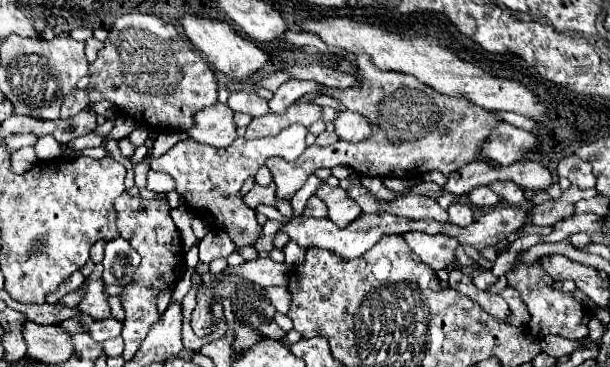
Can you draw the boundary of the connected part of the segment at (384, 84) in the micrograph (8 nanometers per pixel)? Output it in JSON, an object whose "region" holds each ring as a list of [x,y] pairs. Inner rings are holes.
{"region":[[[368,55],[354,57],[356,79],[360,83],[340,89],[324,87],[324,93],[340,101],[350,111],[366,117],[370,121],[370,137],[358,143],[336,141],[328,147],[310,145],[296,161],[286,161],[282,157],[270,157],[266,167],[272,171],[274,183],[278,187],[278,197],[290,199],[316,169],[332,169],[336,165],[348,165],[358,175],[368,177],[420,177],[426,171],[438,169],[444,175],[456,171],[464,163],[478,159],[482,145],[490,137],[502,119],[486,111],[464,97],[450,97],[434,91],[426,83],[420,83],[412,75],[380,71]]]}

